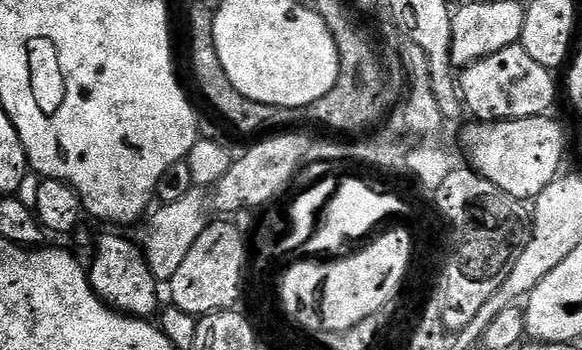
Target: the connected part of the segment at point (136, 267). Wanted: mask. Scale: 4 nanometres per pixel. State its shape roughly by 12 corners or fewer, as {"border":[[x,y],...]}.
{"border":[[98,236],[89,282],[113,310],[147,319],[158,279],[144,251]]}

